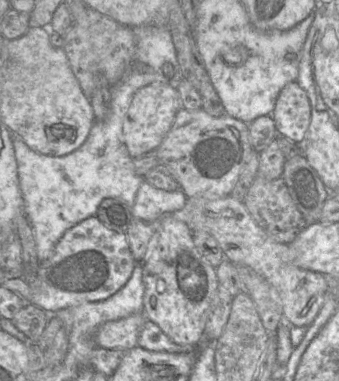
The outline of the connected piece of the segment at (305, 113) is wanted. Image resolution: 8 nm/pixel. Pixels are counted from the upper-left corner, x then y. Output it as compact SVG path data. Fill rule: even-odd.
M297 81L282 88L271 116L278 135L303 144L311 122L311 105L307 93Z

